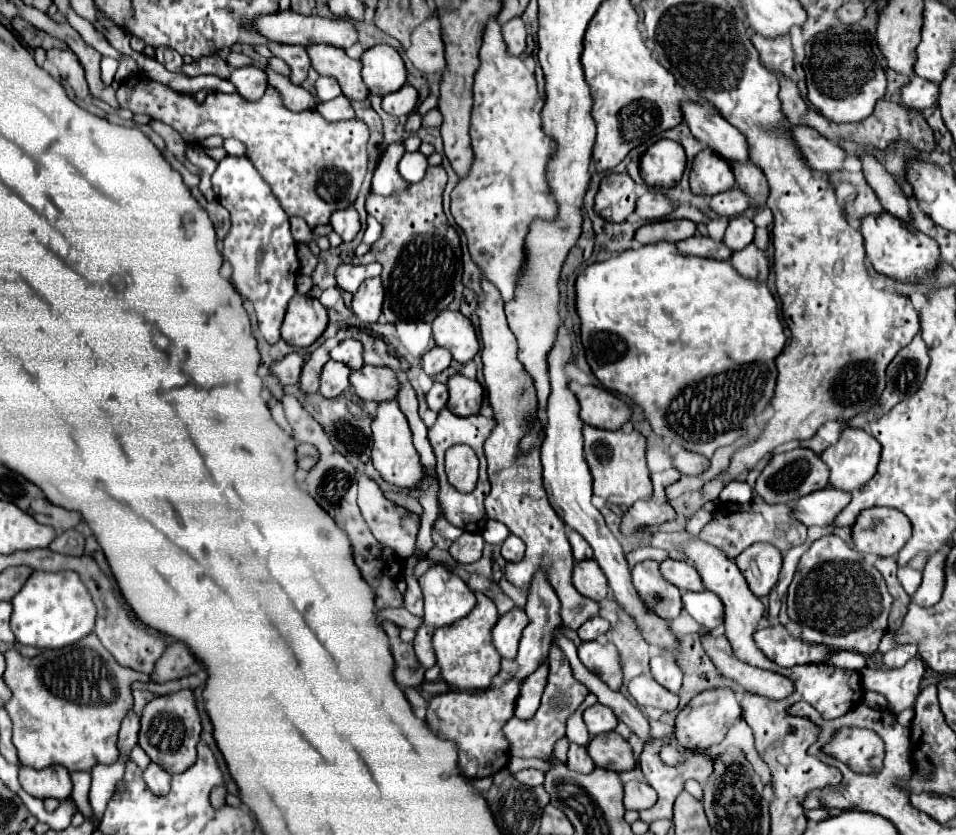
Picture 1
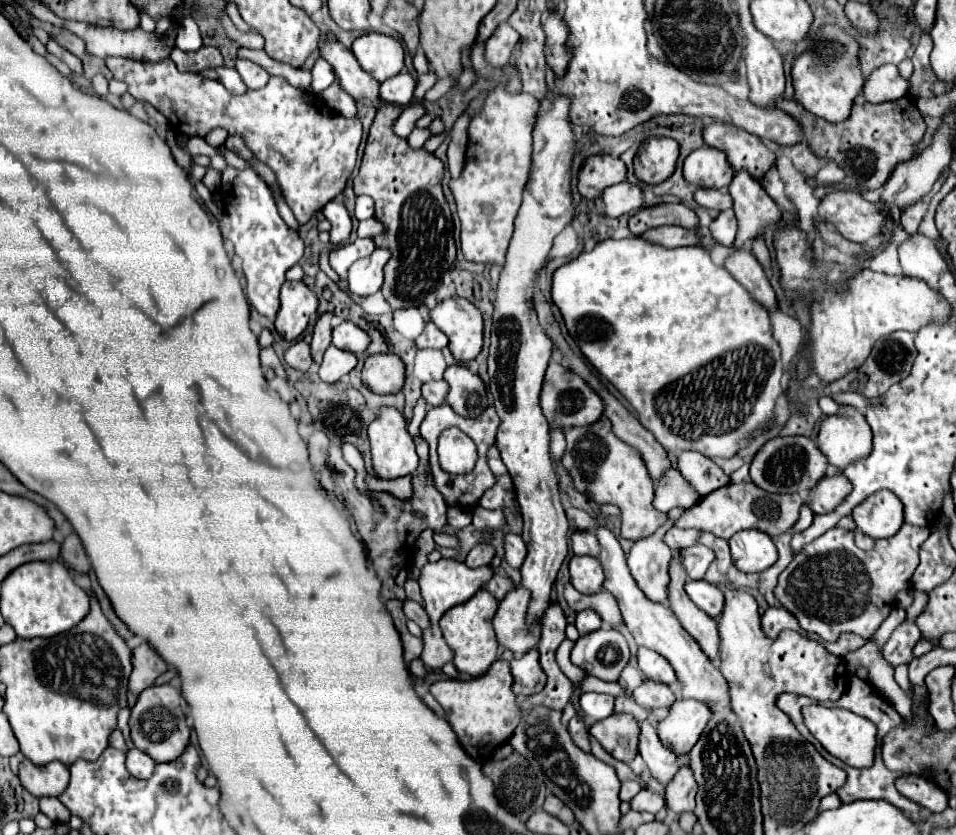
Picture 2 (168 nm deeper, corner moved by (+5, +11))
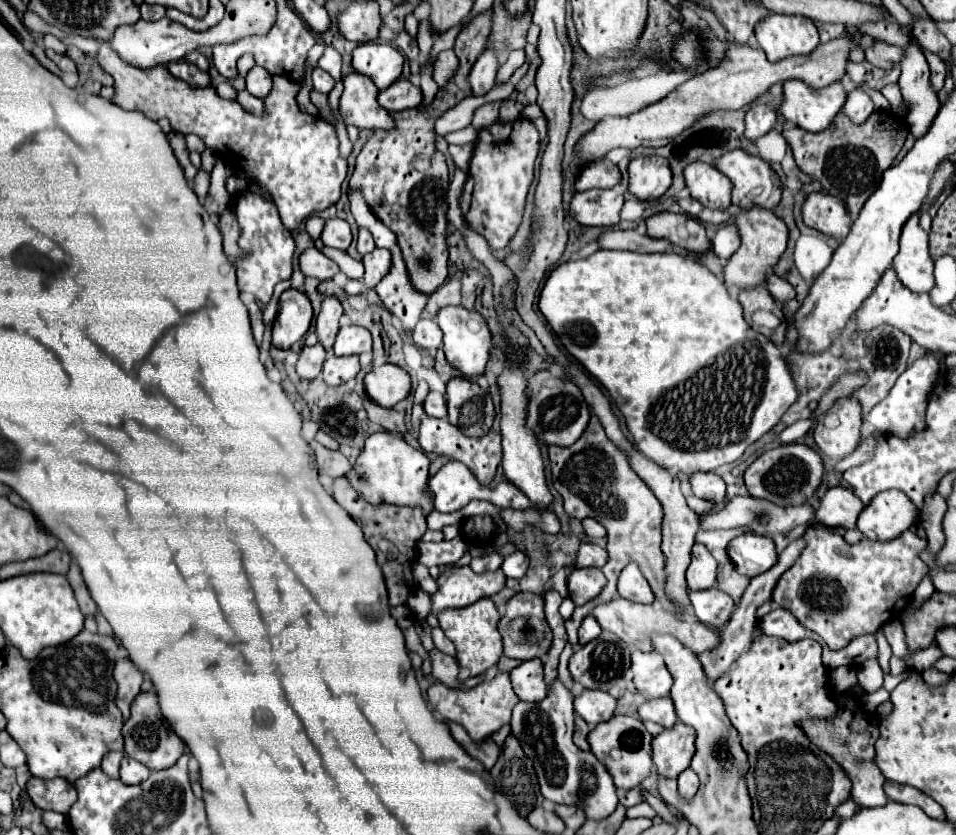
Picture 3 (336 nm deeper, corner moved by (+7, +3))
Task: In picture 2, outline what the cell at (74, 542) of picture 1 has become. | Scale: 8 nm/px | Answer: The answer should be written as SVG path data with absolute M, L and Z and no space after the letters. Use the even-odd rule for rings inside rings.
M71 532L65 542L61 544L61 556L65 558L65 562L69 562L73 566L73 570L85 574L89 572L89 562L87 562L87 554L83 550L83 544L79 540L79 536L75 532Z

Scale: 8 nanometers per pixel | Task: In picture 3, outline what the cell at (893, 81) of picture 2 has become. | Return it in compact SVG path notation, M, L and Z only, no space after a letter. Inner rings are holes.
M857 88L857 90L853 90L849 96L847 96L847 100L845 100L845 104L843 104L843 112L849 116L849 120L853 122L853 124L863 124L867 118L869 118L869 114L873 112L873 102L871 102L871 98L861 90L861 88Z

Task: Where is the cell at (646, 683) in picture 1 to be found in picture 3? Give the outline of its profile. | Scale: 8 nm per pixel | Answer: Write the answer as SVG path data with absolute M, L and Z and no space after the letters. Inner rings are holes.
M657 698L657 700L649 700L639 708L639 718L641 720L651 720L661 724L663 728L671 728L677 722L677 714L673 708L671 698Z

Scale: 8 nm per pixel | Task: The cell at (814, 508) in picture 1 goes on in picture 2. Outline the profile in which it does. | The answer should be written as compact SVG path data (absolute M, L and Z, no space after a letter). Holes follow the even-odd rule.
M843 474L823 478L821 482L817 482L815 488L809 490L809 494L805 498L805 504L813 510L813 514L827 514L837 504L841 504L841 500L849 492L851 492L851 484Z

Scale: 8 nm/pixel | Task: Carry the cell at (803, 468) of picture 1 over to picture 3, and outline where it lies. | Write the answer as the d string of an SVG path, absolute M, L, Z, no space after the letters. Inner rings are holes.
M783 444L773 450L763 452L747 470L745 470L745 486L753 498L771 500L773 504L805 504L821 486L821 478L825 474L821 456L805 444Z

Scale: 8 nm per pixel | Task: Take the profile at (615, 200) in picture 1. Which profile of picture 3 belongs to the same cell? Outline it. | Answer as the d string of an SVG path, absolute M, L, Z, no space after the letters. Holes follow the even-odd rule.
M601 158L587 164L587 168L581 170L575 182L575 190L585 192L591 188L613 188L615 184L619 184L619 180L621 180L619 168L611 160Z

